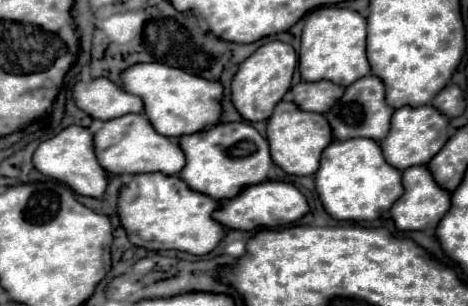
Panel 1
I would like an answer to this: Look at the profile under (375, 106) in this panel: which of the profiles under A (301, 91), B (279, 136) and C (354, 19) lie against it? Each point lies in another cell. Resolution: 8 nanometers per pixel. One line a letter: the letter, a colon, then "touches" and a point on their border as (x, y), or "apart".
A: touches (337, 101)
B: touches (330, 126)
C: touches (358, 79)

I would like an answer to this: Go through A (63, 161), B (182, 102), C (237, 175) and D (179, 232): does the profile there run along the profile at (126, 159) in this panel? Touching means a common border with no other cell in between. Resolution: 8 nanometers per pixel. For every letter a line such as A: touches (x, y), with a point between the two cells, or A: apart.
A: touches (97, 158)
B: touches (156, 130)
C: touches (184, 155)
D: touches (154, 172)

